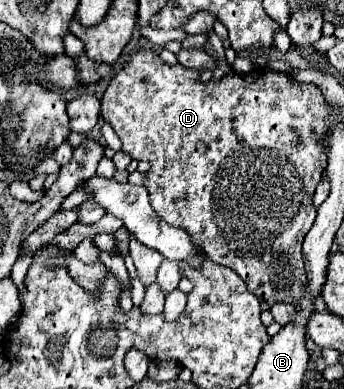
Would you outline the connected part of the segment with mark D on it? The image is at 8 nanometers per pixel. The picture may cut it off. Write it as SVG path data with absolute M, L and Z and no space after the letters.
M140 50L132 56L132 60L114 74L110 86L106 88L106 94L102 96L102 118L112 124L114 132L122 140L122 150L130 152L132 158L136 160L148 160L152 164L148 178L144 182L148 194L150 194L150 204L156 210L156 214L178 228L184 228L194 244L198 244L214 262L224 264L238 272L238 276L246 282L248 290L254 292L260 300L276 300L276 302L288 302L288 304L298 304L302 296L306 296L306 268L302 264L302 240L312 228L316 220L316 208L312 206L312 196L314 190L326 170L326 154L322 146L318 144L318 136L324 130L326 124L326 108L322 102L322 96L318 96L318 88L314 84L298 84L292 76L284 72L262 72L262 70L252 70L248 74L228 74L222 80L206 82L202 84L198 80L198 72L184 68L180 64L168 66L162 62L162 58L152 52L152 50Z

